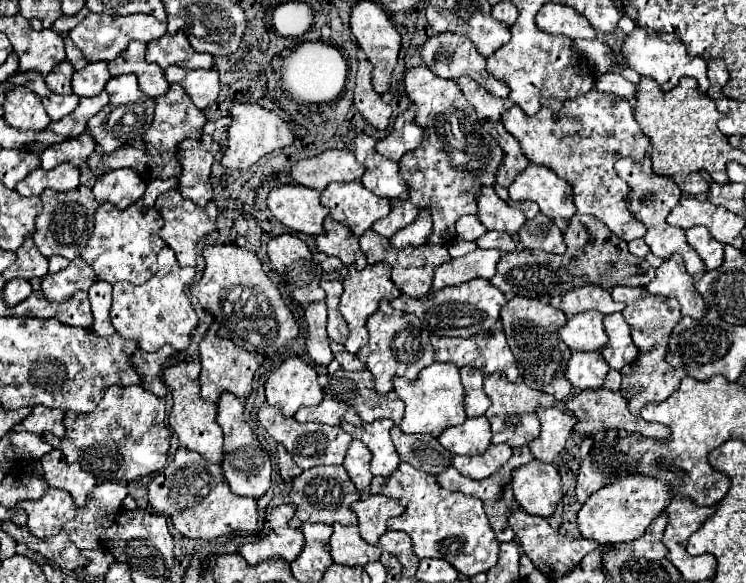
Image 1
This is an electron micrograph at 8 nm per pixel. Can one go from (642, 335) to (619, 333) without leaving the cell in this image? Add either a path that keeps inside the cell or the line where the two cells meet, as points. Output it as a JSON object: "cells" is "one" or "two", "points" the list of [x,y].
{"cells":"two","points":[[620,371],[626,365],[634,362],[639,355],[639,349],[635,346],[631,336],[630,326],[627,324],[622,312]]}

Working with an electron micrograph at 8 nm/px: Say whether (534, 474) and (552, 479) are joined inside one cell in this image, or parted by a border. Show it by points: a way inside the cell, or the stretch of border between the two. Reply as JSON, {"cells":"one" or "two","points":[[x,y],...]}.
{"cells":"one","points":[[541,479]]}

